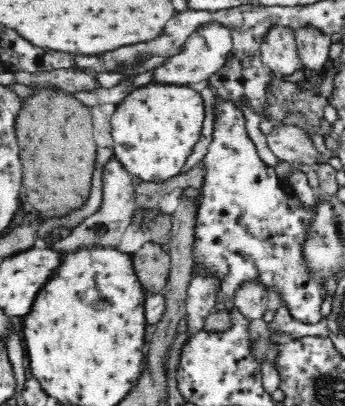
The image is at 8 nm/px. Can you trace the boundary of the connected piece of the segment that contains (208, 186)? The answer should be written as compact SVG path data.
M218 97L215 104L215 126L209 152L205 155L205 181L203 195L198 200L194 242L192 245L192 270L194 275L218 282L216 299L233 301L238 289L246 283L258 283L266 291L275 291L285 303L287 311L295 321L314 324L324 316L321 305L329 297L327 284L322 275L311 271L306 258L307 239L316 217L316 205L309 206L299 199L292 189L291 178L280 178L273 167L269 167L257 153L257 147L246 132L243 113L233 104Z

